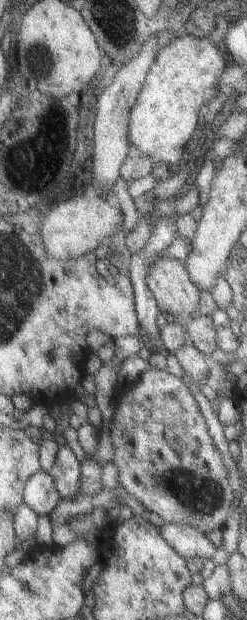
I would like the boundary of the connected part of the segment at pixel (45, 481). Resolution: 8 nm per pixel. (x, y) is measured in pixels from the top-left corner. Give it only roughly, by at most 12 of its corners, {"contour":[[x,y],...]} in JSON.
{"contour":[[41,469],[23,485],[25,506],[48,516],[59,502],[51,476]]}

